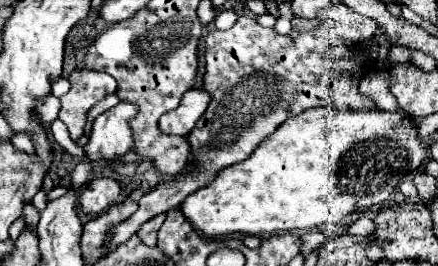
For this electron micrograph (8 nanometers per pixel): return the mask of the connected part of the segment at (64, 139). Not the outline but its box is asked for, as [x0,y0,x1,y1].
[50,118,85,159]

